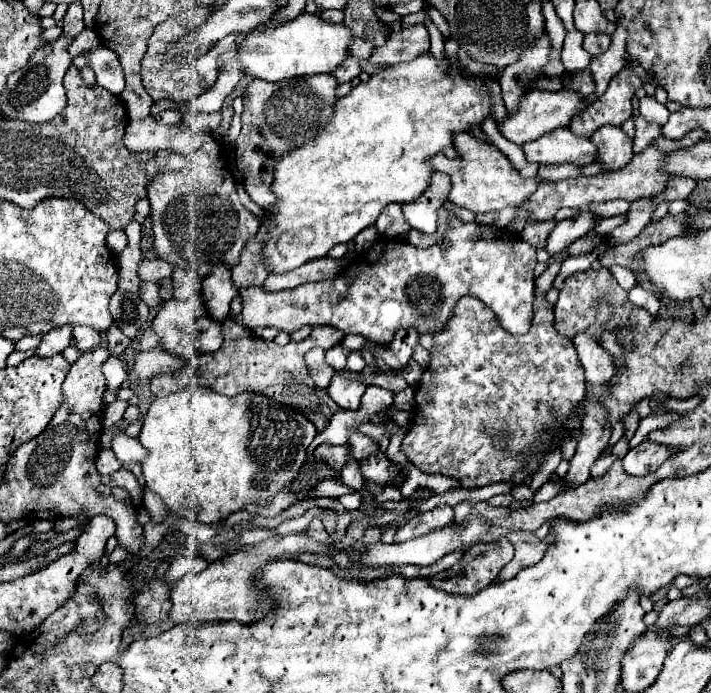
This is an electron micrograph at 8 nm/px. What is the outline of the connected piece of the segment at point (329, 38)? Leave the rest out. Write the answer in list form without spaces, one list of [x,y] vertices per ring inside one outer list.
[[[303,12],[295,20],[279,24],[277,28],[255,28],[241,40],[239,54],[243,72],[247,76],[267,82],[279,82],[305,74],[331,74],[349,56],[351,42],[353,32],[345,24],[331,24],[317,14]]]

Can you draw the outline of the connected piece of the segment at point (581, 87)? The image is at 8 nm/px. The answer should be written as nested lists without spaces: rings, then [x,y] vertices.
[[[589,68],[571,74],[571,78],[569,78],[569,82],[565,84],[565,88],[571,88],[571,90],[581,92],[581,96],[585,96],[585,98],[591,96],[591,94],[595,92],[595,82],[593,82],[593,76],[591,76]]]

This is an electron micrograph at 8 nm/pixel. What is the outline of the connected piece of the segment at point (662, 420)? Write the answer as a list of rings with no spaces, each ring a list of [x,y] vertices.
[[[669,412],[658,415],[650,415],[641,419],[634,436],[629,441],[630,448],[634,448],[643,442],[643,440],[648,437],[650,432],[658,430],[659,428],[664,428],[665,426],[671,424],[671,422],[679,420],[679,418],[681,418],[680,414]]]

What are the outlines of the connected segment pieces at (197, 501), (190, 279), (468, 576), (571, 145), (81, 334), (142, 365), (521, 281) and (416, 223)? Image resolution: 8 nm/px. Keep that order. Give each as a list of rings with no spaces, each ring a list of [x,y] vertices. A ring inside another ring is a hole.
[[[181,388],[163,398],[155,398],[143,418],[143,428],[139,434],[139,442],[149,452],[149,456],[141,462],[141,468],[147,488],[163,500],[169,514],[157,524],[147,522],[143,526],[147,542],[143,552],[135,558],[149,554],[163,536],[175,534],[177,520],[185,518],[201,524],[217,524],[247,504],[265,506],[271,496],[291,486],[295,476],[299,476],[299,470],[307,458],[307,448],[315,436],[317,430],[311,420],[297,410],[261,394],[243,392],[229,398],[211,388]]]
[[[175,268],[171,278],[173,278],[173,288],[175,288],[175,294],[173,294],[175,298],[187,300],[189,296],[201,294],[203,278],[197,276],[195,272],[189,272],[189,270],[183,270],[183,268]]]
[[[507,538],[495,542],[475,544],[465,552],[465,556],[443,574],[429,578],[431,586],[459,596],[473,596],[493,582],[497,572],[511,562],[513,546]]]
[[[557,128],[523,146],[529,162],[537,164],[565,164],[575,162],[587,166],[597,160],[597,146],[583,136],[573,134],[569,128]]]
[[[75,326],[73,328],[73,338],[75,338],[75,346],[85,352],[85,350],[93,350],[99,346],[101,336],[97,330],[87,328],[87,326]]]
[[[153,348],[153,350],[147,350],[147,352],[139,352],[133,368],[135,368],[135,374],[139,378],[151,378],[155,374],[181,368],[181,362],[179,362],[179,358],[163,352],[161,348]]]
[[[453,214],[449,216],[449,236],[437,246],[415,248],[405,240],[379,240],[371,250],[355,262],[349,263],[337,278],[323,282],[301,284],[293,290],[269,292],[263,286],[247,286],[239,290],[243,298],[243,322],[249,330],[273,326],[287,334],[301,326],[327,324],[343,330],[345,334],[361,334],[375,344],[391,344],[401,328],[415,328],[419,334],[437,334],[445,328],[453,316],[453,308],[461,296],[473,296],[491,308],[501,328],[513,336],[527,334],[533,318],[533,288],[535,288],[535,248],[507,230],[495,226],[483,226],[477,222],[461,222]]]
[[[433,172],[431,186],[415,202],[403,204],[403,214],[411,228],[417,228],[425,234],[437,230],[437,212],[445,206],[451,192],[451,178],[443,172]]]

